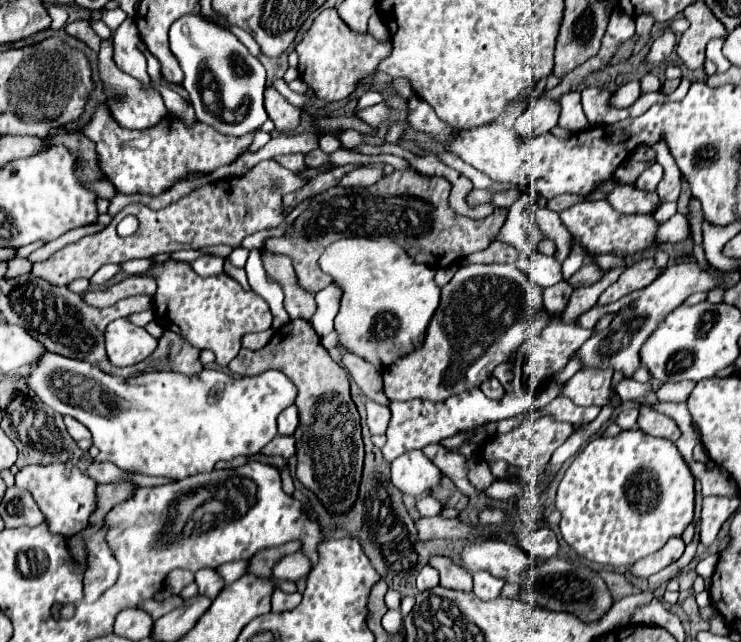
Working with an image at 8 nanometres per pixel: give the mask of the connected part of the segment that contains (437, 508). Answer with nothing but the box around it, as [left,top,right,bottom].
[417,496,441,516]

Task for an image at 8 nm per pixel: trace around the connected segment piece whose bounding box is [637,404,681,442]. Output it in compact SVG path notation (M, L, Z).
M641 404L637 426L643 432L647 432L647 434L663 436L663 438L669 438L673 442L677 442L681 438L681 430L675 424L675 420L669 418L669 416L665 416L665 414L661 414L661 412L657 412L653 408L653 404Z

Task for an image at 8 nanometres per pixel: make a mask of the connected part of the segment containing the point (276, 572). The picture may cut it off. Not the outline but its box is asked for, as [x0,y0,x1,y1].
[273,554,311,582]

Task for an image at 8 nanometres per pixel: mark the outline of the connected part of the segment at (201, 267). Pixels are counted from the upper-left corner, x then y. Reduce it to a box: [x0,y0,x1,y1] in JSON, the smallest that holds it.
[193,256,223,276]

